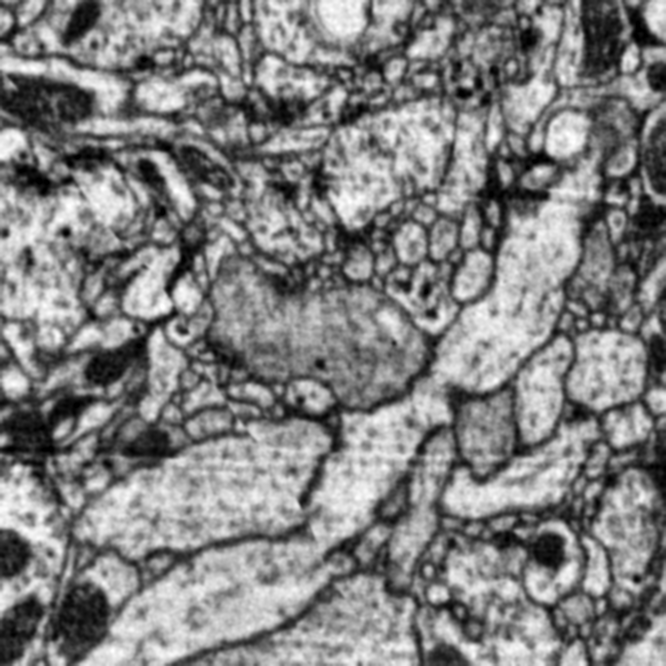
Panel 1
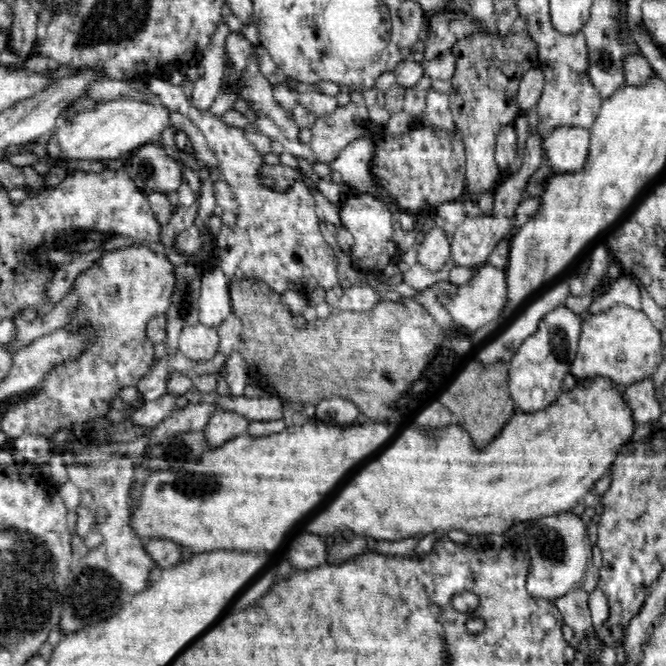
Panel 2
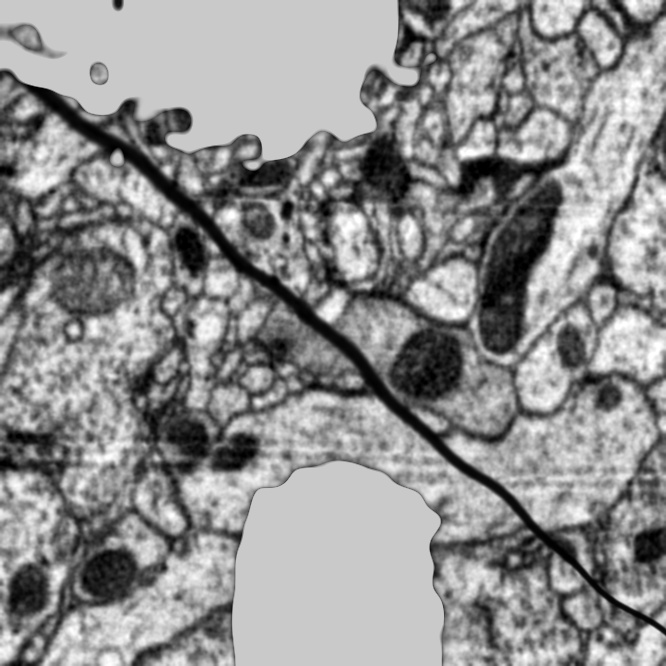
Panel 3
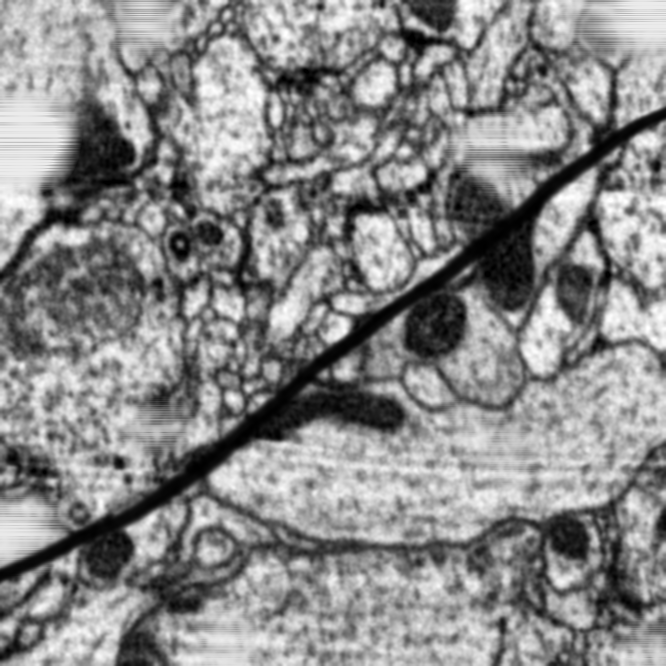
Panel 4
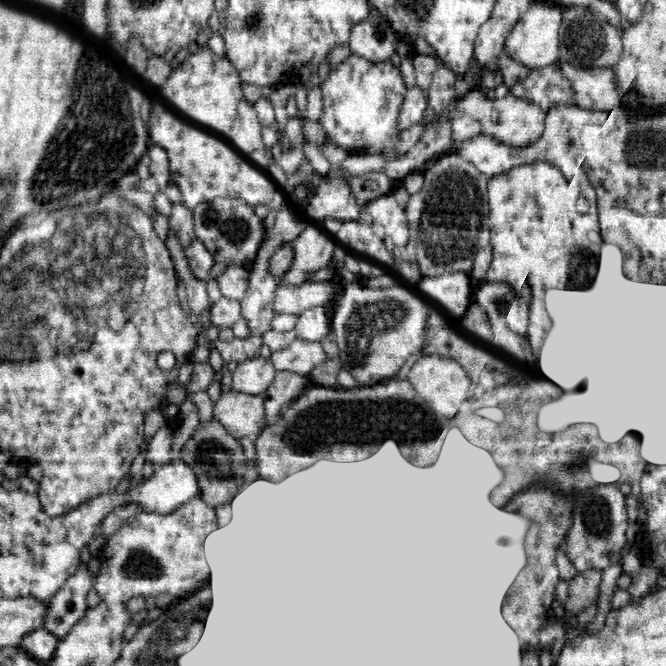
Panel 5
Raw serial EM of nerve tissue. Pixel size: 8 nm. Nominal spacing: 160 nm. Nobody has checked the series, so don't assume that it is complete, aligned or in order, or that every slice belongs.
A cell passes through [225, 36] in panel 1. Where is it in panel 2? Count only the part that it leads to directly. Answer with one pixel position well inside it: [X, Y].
[257, 90]

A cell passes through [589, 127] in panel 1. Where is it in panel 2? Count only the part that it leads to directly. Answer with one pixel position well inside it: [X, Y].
[567, 149]

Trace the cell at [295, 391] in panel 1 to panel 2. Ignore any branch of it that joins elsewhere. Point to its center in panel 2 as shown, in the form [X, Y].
[342, 412]

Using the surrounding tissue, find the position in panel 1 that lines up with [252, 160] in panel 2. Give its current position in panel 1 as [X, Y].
[241, 146]

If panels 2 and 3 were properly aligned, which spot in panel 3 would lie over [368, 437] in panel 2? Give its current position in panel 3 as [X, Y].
[366, 412]

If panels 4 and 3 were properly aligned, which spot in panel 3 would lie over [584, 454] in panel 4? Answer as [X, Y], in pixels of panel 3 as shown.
[580, 469]

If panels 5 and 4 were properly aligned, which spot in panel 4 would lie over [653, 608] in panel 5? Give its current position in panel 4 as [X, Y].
[636, 626]

